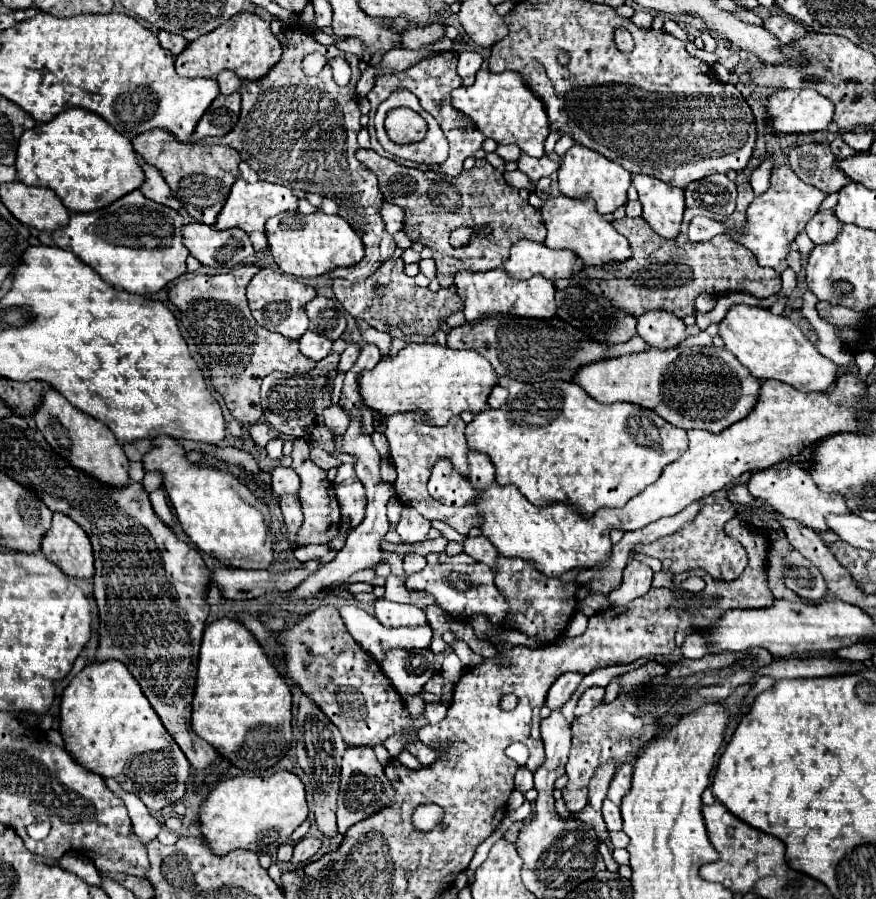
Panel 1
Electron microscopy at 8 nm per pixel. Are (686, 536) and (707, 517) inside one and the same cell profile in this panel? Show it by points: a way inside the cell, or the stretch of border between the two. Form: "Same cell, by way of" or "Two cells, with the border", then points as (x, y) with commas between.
Same cell, by way of (701, 531)

